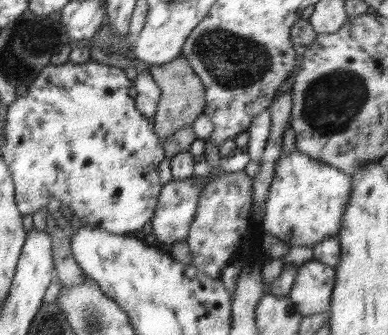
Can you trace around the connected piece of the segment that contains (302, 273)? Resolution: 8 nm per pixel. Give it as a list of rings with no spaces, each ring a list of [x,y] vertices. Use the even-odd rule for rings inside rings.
[[[315,259],[297,269],[289,298],[299,314],[311,316],[330,310],[336,269]]]

